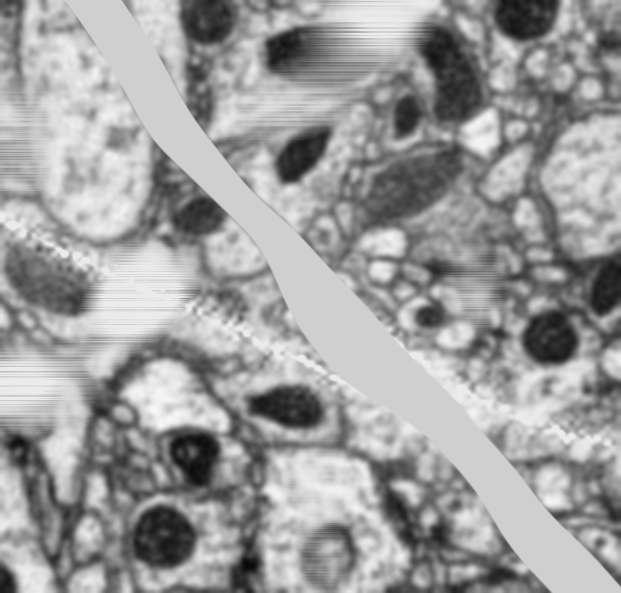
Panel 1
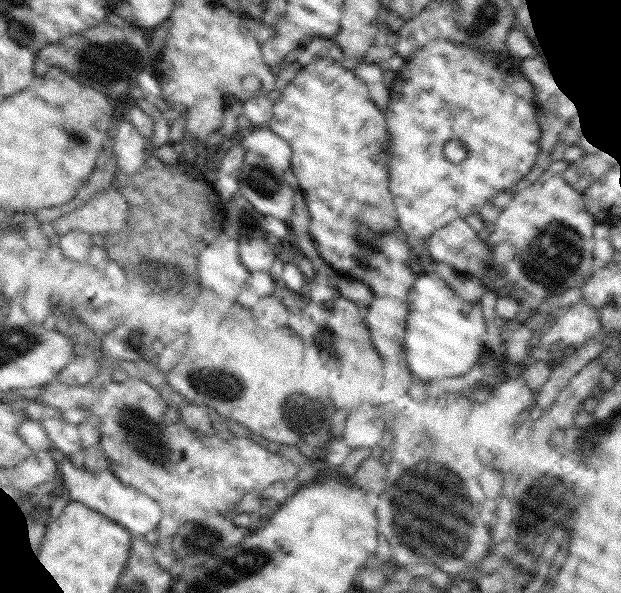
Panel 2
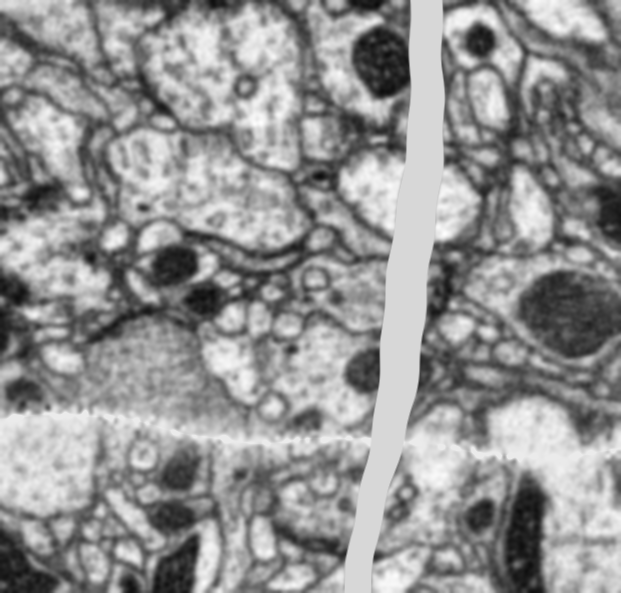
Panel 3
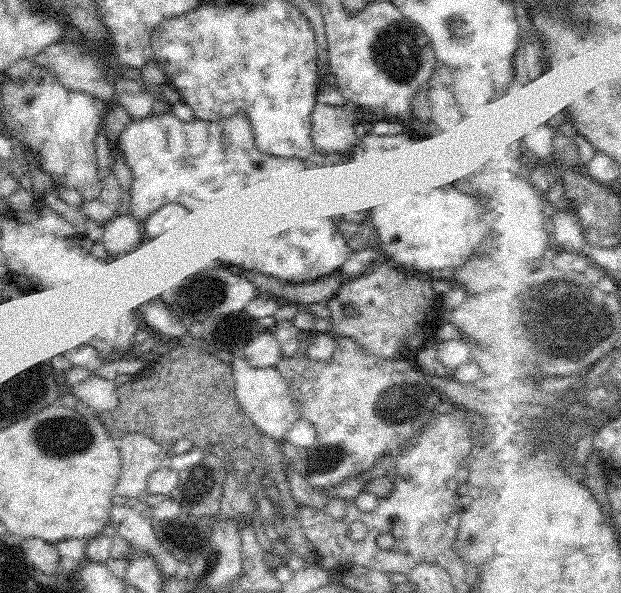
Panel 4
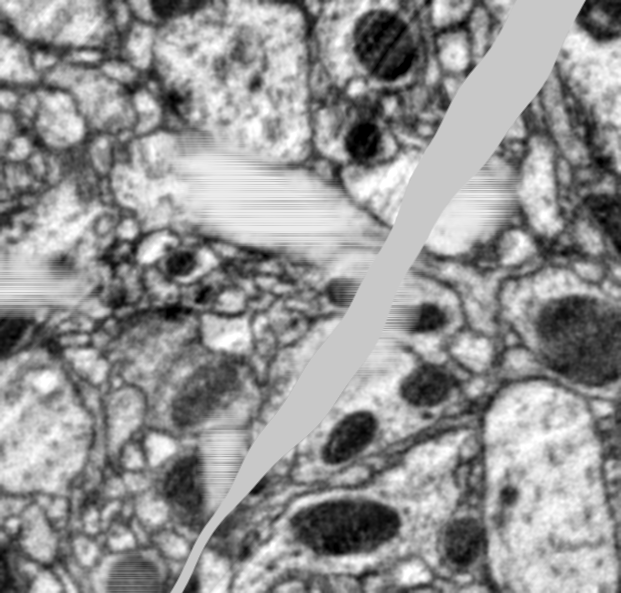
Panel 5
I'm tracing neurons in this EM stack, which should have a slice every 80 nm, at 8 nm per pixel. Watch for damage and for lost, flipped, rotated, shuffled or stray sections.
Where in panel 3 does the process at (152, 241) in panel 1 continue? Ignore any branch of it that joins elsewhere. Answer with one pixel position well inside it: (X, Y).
(455, 327)

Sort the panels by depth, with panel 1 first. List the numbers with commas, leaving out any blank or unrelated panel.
1, 5, 2, 3, 4

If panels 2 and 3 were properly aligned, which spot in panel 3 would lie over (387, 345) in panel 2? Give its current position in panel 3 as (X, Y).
(374, 250)

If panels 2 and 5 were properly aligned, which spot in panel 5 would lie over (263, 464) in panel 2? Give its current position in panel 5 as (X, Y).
(440, 444)

